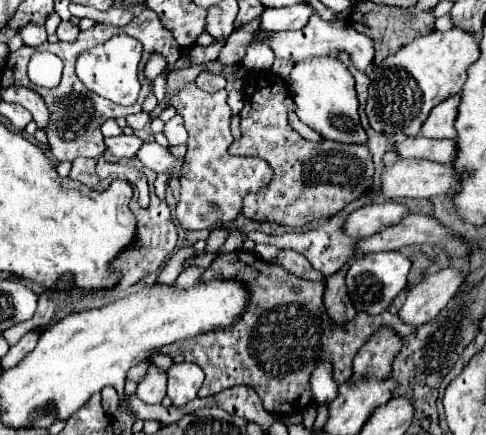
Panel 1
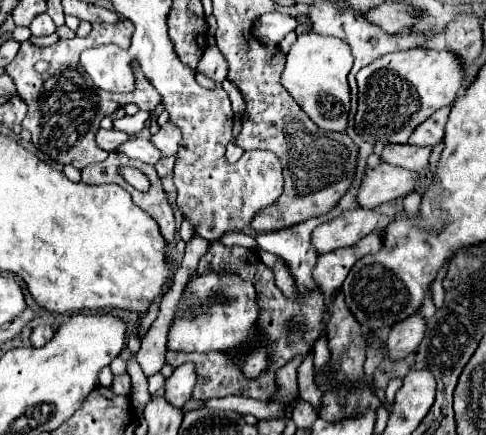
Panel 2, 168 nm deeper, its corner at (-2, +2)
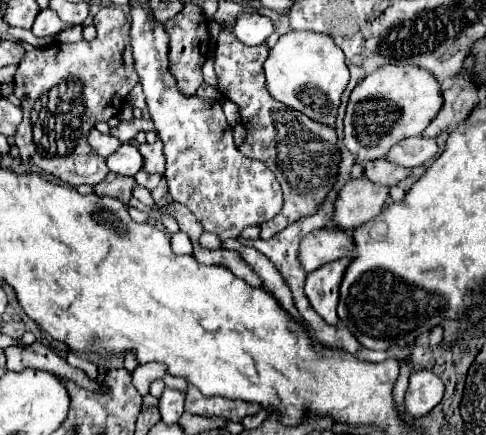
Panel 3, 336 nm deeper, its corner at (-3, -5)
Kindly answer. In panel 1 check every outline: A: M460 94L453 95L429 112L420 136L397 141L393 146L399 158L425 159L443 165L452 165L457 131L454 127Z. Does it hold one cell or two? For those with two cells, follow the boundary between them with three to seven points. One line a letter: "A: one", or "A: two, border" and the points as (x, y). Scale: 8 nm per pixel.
A: two, border (420, 135), (439, 139), (451, 138), (453, 140)

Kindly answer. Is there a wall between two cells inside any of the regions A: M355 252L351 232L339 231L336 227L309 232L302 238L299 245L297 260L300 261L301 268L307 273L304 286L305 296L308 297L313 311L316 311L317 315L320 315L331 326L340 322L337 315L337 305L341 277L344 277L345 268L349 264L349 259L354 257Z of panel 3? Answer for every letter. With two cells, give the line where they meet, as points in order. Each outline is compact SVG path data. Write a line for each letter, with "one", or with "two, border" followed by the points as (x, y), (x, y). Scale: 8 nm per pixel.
A: two, border (349, 258), (339, 257), (307, 273)

